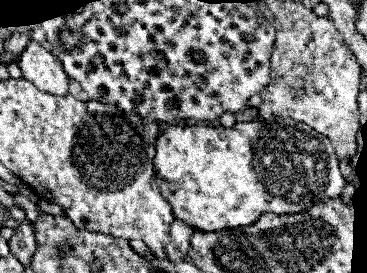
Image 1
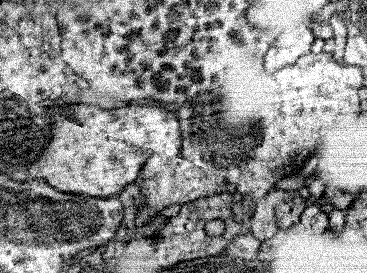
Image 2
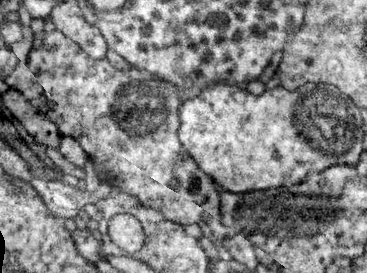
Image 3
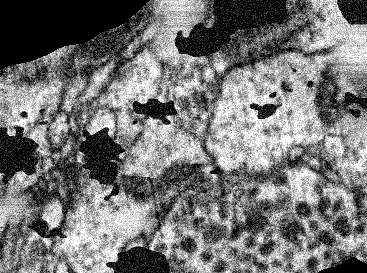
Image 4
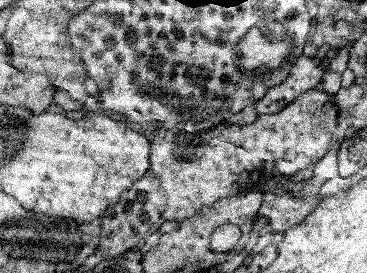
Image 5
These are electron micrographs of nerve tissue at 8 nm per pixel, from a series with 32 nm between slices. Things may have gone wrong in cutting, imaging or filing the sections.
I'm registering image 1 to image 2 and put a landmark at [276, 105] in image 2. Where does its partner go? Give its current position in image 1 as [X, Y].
[58, 130]

